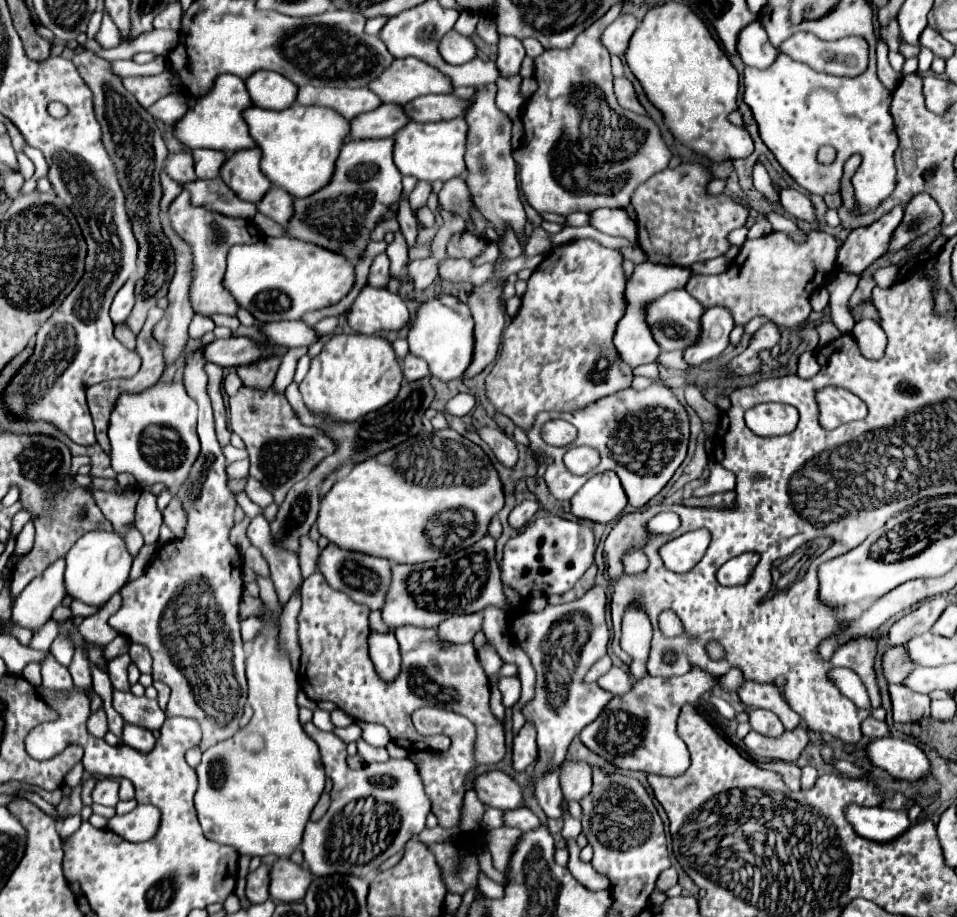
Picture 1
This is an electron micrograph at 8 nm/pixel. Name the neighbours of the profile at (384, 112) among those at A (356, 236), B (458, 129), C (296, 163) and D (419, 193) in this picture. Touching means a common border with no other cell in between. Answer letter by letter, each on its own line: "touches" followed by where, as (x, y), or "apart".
A: touches (367, 139)
B: touches (400, 127)
C: touches (347, 132)
D: apart

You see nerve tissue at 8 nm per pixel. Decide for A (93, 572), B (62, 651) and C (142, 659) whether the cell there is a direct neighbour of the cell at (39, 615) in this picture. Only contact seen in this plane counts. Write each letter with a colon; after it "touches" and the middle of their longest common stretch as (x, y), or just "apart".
A: touches (63, 576)
B: apart
C: apart

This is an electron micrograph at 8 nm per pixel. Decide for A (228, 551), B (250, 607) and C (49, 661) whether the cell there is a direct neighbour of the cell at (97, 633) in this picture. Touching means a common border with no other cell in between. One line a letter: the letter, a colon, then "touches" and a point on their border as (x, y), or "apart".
A: touches (115, 613)
B: apart
C: apart

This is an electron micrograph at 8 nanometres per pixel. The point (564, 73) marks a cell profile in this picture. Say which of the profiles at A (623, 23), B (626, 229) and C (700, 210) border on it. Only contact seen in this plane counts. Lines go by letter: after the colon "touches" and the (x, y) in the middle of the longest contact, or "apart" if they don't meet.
A: touches (603, 34)
B: touches (608, 207)
C: touches (644, 181)

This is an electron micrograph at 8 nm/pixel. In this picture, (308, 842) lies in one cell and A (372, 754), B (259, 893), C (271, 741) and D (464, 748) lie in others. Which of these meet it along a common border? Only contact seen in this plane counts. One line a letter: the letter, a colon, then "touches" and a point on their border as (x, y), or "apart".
A: touches (377, 762)
B: apart
C: touches (318, 749)
D: touches (424, 787)

